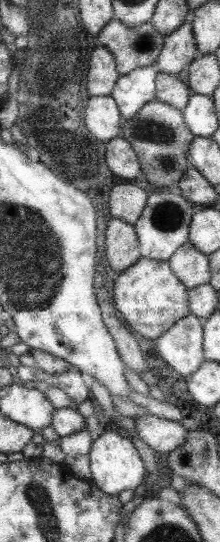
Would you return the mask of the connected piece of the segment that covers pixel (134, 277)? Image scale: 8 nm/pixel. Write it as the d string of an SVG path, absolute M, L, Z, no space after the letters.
M141 258L115 280L114 302L120 318L142 336L153 341L173 324L190 314L189 289L173 272L168 261Z

